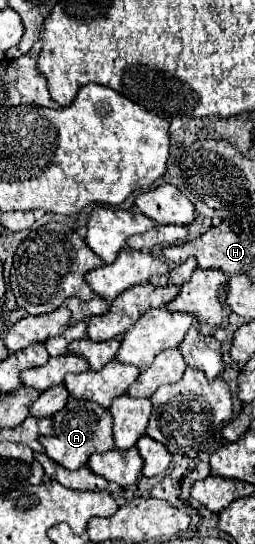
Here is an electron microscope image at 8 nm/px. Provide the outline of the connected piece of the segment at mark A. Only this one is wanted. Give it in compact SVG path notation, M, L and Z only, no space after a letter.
M69 400L63 410L51 416L55 436L43 436L41 444L45 448L45 454L61 464L67 470L77 470L81 468L87 458L95 452L107 452L113 448L113 418L111 412L101 408L95 402L85 402L85 400Z

